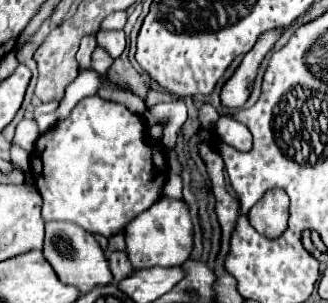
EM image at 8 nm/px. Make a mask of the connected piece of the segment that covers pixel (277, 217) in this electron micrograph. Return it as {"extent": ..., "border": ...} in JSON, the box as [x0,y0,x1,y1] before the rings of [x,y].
{"extent":[248,188,289,238],"border":[[[276,188],[267,191],[248,214],[251,226],[260,234],[277,238],[287,227],[289,217],[289,197],[285,191]]]}

